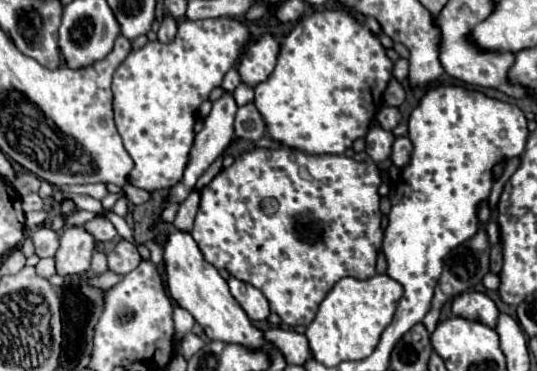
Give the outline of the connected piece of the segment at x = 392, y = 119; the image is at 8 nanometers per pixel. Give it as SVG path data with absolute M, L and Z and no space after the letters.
M383 105L383 107L377 111L377 121L379 121L379 125L381 125L385 131L393 131L393 129L397 127L399 119L401 119L401 113L399 113L397 107L387 107L387 105Z

